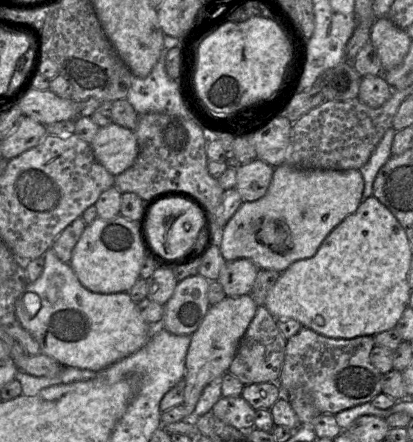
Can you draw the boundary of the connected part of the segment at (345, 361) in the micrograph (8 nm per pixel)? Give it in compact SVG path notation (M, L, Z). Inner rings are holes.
M301 327L286 340L285 357L278 385L283 395L298 386L307 386L318 413L332 414L371 402L382 392L382 375L372 364L373 336L352 339L330 338Z

